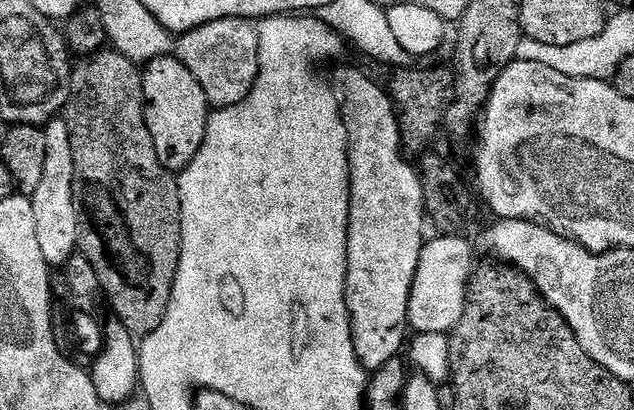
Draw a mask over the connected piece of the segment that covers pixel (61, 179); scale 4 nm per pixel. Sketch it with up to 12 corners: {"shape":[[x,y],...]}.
{"shape":[[69,122],[44,126],[47,163],[31,194],[43,259],[78,252]]}

